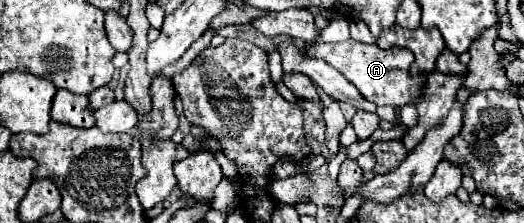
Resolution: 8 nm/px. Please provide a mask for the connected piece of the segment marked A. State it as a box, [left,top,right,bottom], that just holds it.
[305,40,425,108]

